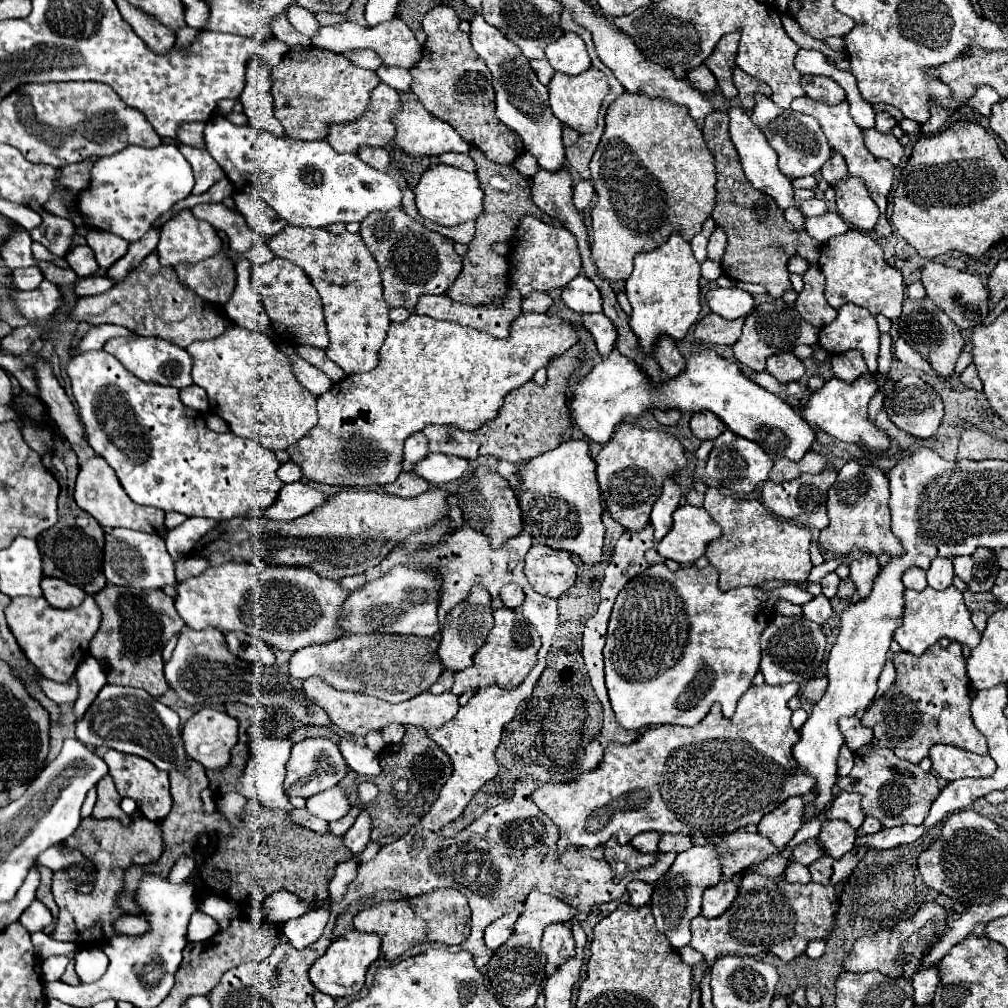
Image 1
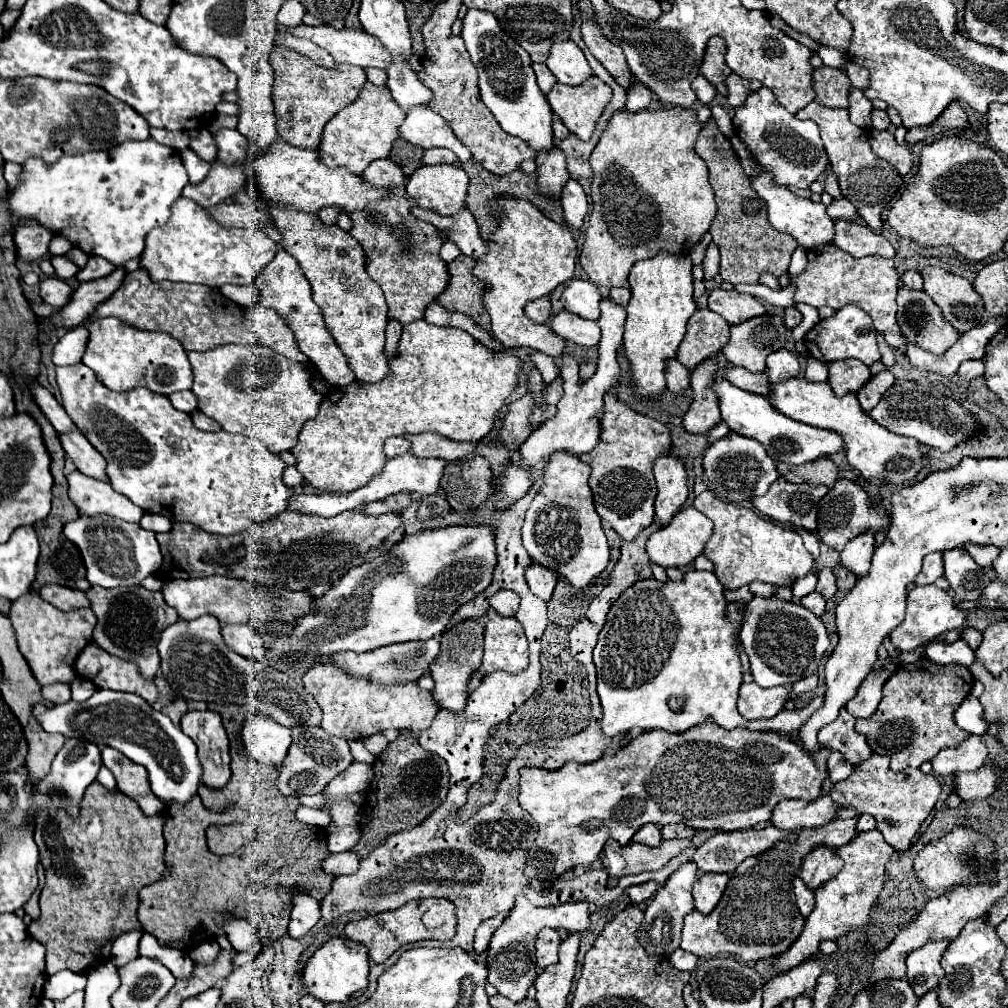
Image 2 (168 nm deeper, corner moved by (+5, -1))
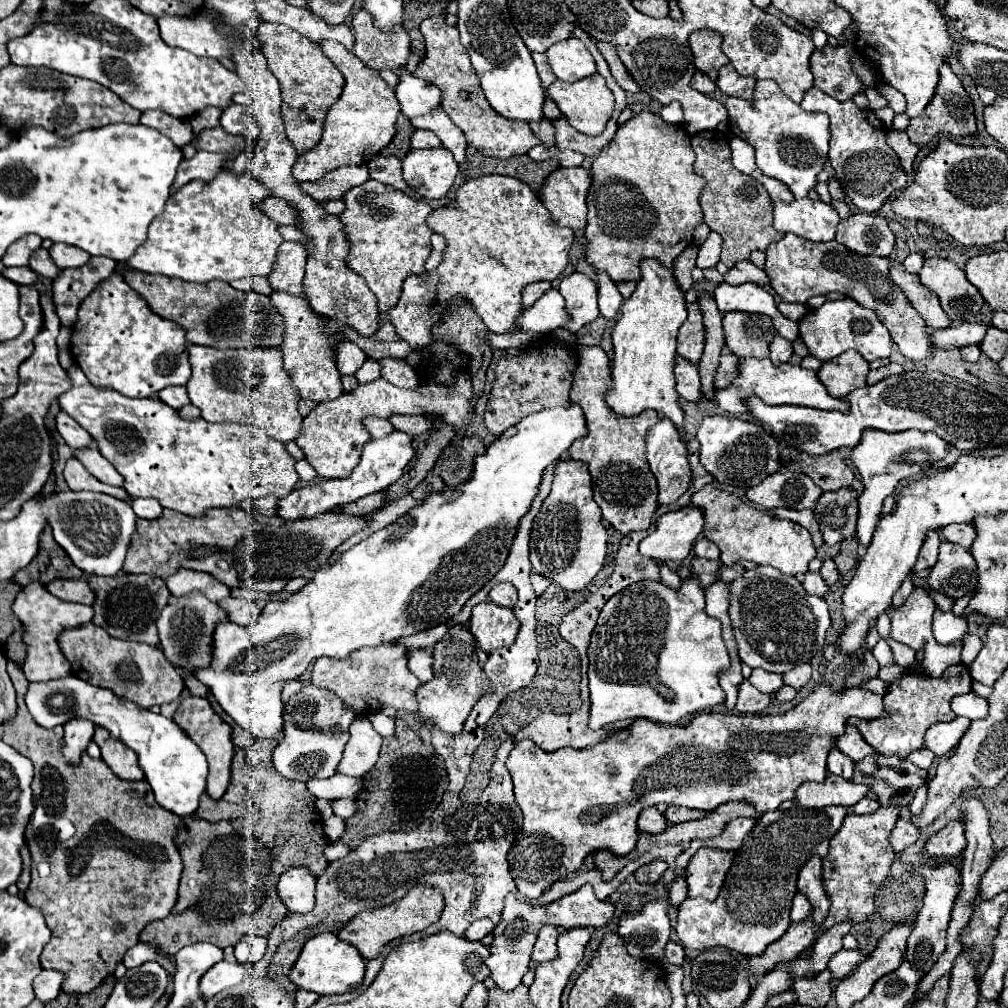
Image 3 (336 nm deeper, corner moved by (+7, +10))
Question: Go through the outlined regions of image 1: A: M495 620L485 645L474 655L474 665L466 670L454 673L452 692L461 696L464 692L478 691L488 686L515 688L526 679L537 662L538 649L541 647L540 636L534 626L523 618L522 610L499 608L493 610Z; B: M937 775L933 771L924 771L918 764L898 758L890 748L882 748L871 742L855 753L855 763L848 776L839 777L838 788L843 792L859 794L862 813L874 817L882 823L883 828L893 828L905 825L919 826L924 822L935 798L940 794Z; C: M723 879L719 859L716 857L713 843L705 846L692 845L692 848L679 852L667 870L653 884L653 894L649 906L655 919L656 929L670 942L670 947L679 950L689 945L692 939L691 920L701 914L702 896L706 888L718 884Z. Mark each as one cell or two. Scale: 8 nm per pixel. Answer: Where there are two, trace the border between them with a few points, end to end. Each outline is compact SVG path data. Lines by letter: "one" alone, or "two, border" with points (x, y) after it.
A: one
B: one
C: one

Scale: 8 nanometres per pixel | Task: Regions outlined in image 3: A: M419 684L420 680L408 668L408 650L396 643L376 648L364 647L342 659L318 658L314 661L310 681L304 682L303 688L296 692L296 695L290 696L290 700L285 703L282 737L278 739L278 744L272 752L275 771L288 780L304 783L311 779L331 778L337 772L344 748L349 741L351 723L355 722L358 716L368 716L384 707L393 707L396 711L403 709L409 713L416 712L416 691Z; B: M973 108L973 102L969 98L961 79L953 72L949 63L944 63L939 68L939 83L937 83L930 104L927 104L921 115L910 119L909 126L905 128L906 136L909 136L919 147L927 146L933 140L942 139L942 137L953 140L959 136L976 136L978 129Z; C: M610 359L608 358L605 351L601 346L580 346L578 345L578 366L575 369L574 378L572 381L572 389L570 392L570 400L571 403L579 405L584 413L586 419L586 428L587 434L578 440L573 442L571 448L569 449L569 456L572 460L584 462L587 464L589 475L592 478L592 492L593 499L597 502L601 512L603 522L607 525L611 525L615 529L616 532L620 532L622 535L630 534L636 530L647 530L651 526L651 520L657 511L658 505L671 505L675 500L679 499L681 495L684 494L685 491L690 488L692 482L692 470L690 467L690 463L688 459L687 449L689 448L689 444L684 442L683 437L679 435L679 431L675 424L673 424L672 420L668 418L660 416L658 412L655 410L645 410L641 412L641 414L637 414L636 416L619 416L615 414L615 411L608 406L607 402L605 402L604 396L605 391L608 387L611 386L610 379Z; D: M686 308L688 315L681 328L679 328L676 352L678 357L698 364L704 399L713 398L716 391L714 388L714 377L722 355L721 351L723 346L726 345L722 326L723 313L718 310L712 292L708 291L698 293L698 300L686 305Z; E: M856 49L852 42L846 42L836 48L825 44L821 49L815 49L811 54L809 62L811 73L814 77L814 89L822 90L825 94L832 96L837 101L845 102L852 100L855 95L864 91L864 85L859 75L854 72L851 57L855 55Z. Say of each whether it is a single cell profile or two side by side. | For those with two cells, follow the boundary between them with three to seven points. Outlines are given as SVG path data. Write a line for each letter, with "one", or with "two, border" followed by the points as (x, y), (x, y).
A: two, border (309, 683), (332, 691), (358, 715)
B: one
C: two, border (660, 416), (644, 436), (645, 458), (648, 468), (656, 481), (658, 504)
D: two, border (696, 301), (701, 312), (704, 328), (703, 351), (698, 363)
E: one

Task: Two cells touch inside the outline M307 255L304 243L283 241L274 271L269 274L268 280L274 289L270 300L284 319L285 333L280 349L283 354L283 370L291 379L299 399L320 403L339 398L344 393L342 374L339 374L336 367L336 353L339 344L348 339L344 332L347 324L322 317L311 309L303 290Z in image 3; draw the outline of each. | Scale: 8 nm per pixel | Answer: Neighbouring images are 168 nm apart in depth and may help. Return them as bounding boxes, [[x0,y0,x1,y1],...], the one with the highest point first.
[[268,241,307,298],[270,291,348,403]]

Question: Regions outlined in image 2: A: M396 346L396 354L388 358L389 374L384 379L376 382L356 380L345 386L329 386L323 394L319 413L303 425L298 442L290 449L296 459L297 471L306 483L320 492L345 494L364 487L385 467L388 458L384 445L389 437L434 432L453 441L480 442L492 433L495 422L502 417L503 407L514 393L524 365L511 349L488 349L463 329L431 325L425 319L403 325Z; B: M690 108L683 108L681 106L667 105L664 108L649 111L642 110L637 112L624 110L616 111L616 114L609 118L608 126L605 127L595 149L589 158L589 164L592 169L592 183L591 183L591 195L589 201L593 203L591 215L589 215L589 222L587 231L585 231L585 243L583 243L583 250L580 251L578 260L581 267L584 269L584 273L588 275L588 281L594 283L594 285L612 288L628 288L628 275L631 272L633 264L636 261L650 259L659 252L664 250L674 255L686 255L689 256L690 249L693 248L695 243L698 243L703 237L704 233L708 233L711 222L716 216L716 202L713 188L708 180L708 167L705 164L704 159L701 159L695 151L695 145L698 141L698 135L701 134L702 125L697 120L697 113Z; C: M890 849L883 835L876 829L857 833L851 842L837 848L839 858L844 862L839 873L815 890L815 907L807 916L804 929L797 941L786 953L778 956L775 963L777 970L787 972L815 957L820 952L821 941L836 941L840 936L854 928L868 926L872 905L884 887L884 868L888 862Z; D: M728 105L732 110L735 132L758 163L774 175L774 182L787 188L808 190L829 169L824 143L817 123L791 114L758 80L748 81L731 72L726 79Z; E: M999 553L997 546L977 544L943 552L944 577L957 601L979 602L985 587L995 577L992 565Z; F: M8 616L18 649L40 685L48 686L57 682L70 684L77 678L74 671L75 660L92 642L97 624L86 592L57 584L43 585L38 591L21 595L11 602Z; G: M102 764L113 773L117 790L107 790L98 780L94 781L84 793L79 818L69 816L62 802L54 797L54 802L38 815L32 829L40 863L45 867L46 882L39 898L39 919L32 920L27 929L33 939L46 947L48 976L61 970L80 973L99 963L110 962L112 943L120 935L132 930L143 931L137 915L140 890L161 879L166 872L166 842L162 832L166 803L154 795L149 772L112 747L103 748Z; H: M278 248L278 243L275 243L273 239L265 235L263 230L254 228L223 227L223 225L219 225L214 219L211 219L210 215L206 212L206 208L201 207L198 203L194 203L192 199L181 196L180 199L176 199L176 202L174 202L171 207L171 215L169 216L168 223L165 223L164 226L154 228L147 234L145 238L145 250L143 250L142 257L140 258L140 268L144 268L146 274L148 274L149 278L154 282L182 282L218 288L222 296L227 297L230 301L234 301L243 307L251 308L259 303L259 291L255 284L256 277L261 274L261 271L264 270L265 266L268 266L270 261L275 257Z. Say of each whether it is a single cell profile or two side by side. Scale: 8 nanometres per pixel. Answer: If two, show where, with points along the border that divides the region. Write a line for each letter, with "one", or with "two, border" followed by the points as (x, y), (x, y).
A: one
B: one
C: one
D: two, border (762, 86), (753, 90), (746, 97), (742, 105), (732, 110)
E: two, border (963, 548), (978, 565), (991, 568)
F: two, border (37, 591), (42, 598), (61, 610), (65, 611), (84, 606), (89, 607)
G: two, border (117, 790), (132, 798), (146, 815), (163, 814)
H: two, border (254, 283), (232, 282), (225, 283), (218, 288)

